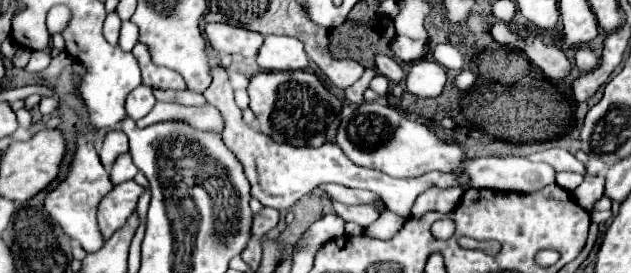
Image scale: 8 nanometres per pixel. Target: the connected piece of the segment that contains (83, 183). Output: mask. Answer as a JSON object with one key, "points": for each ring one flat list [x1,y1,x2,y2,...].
{"points":[[76,132,76,152,70,162,68,174,52,192,46,194,44,210,64,230,66,236,70,236,72,240,78,240,86,252,96,252,104,244,98,222,96,222,96,206,100,198,108,194,108,190,112,190,112,182,108,178,106,168,100,162,96,148,86,136]]}

